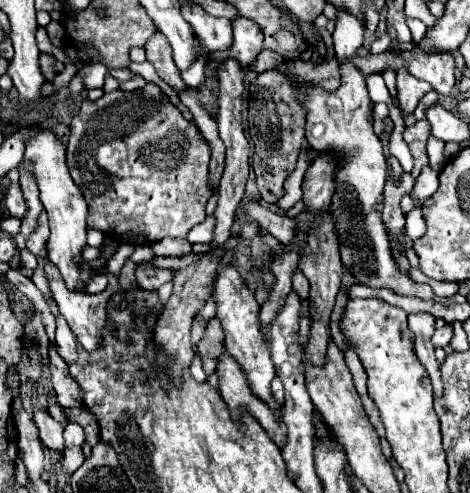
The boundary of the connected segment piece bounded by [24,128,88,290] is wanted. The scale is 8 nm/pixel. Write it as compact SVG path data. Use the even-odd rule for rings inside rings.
M48 128L46 130L38 130L32 138L26 140L24 158L32 160L32 164L28 164L28 172L32 172L32 176L36 176L36 184L38 184L38 190L40 190L40 200L42 200L46 212L48 212L48 218L50 218L48 258L60 270L68 290L76 290L78 288L78 280L80 280L80 270L78 270L76 262L72 260L72 256L82 254L82 248L86 244L88 206L86 206L78 186L74 184L74 180L72 180L72 176L68 172L66 146L58 138L56 132L48 130Z

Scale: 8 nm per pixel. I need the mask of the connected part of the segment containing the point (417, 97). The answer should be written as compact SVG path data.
M404 68L398 70L398 80L396 80L396 88L398 88L398 106L404 114L414 114L418 102L432 90L432 86L428 82L416 80L414 76L410 76Z

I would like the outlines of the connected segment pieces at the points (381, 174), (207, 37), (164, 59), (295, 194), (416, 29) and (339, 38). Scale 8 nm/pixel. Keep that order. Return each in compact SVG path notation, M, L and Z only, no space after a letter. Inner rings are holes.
M344 62L340 68L342 84L338 90L328 92L316 85L305 85L298 92L298 102L306 110L306 140L316 152L334 152L344 158L340 172L336 176L336 192L332 196L330 212L336 218L336 234L340 240L342 264L348 274L352 274L360 284L370 288L388 288L396 294L418 296L432 300L434 292L428 284L416 284L408 276L400 274L394 264L388 232L382 224L382 192L388 178L386 156L382 144L372 132L370 114L370 96L366 90L366 78L350 64ZM324 124L324 134L320 138L312 136L312 126ZM378 206L378 208L376 208Z
M182 2L182 16L194 28L194 34L208 52L222 52L232 46L230 20L210 16L200 6L188 2Z
M156 30L156 34L152 36L152 40L148 40L148 44L144 46L146 48L146 60L154 64L158 76L168 84L172 86L178 94L184 92L184 88L190 88L182 76L180 76L180 70L176 68L174 60L172 60L172 48L168 48L168 40L164 40L164 36L160 36L160 32Z
M304 156L298 158L296 170L294 170L292 176L288 176L288 180L286 180L286 194L282 196L282 200L278 200L276 208L288 210L288 208L292 208L292 206L302 198L302 178L304 178L304 172L306 172L306 168L308 168L306 160L308 160L308 158L304 158Z
M406 18L406 24L408 24L410 32L412 32L414 42L420 42L424 38L424 34L426 34L426 26L420 20L414 20L414 18Z
M338 12L338 20L336 20L336 28L332 36L336 46L336 58L342 60L356 54L356 50L362 46L364 28L354 16L346 12Z

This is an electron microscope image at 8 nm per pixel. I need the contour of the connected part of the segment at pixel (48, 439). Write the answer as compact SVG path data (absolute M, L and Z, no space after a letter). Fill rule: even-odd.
M34 408L34 422L40 430L40 440L48 450L62 452L64 440L62 440L62 424L56 422L48 412L42 412Z

